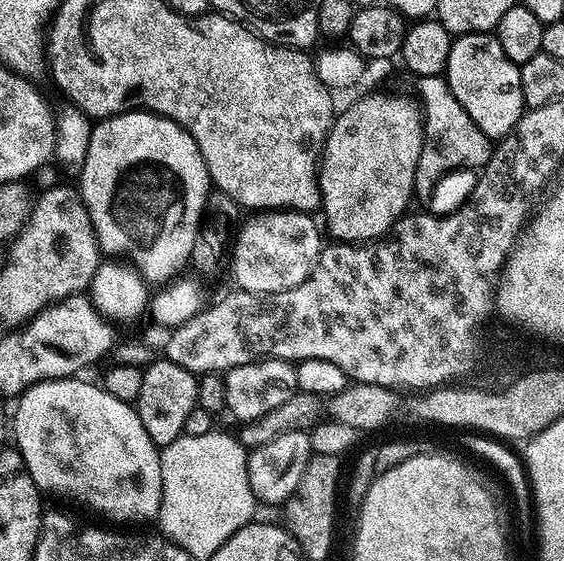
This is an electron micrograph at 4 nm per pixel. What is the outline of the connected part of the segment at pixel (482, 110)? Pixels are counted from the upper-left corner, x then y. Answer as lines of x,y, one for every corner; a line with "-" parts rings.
493,33
460,34
451,47
444,76
463,111
471,115
475,127
490,139
506,137
519,123
521,114
526,112
520,68
507,59

